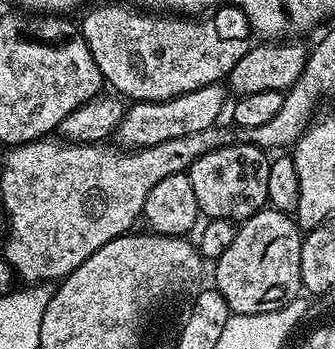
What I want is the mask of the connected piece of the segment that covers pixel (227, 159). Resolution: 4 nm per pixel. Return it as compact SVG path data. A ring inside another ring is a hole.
M232 140L227 146L219 146L198 156L186 173L205 219L221 218L239 224L268 206L266 180L270 176L270 158L251 140Z

